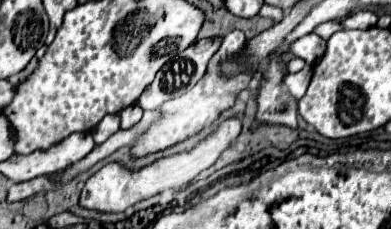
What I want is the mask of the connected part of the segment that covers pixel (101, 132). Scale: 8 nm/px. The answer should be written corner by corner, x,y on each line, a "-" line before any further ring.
106,115
92,131
92,137
94,137
94,143
100,145
104,143
110,135
114,135
118,131
118,123
120,123
120,117
118,115

